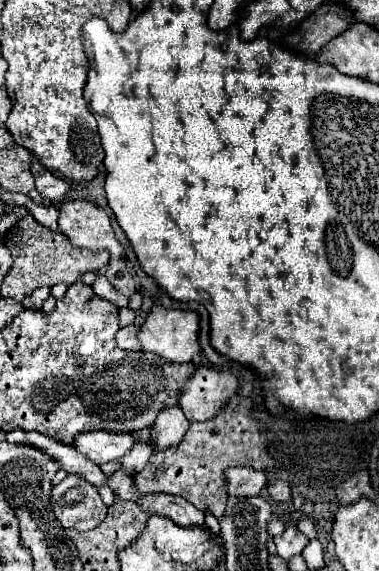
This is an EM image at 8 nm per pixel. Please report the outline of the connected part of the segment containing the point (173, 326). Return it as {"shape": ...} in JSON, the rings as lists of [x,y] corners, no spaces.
{"shape":[[[155,305],[149,311],[145,323],[141,325],[139,343],[145,351],[161,355],[165,361],[191,363],[201,353],[201,347],[199,347],[199,315],[195,311],[165,309],[161,305]]]}

